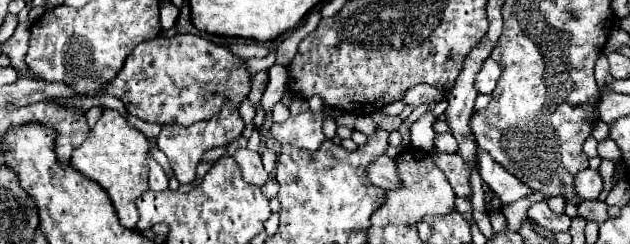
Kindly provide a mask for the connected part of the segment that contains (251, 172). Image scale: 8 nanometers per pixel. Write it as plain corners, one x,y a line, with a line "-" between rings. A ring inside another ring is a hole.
243,148
243,150
237,150
233,158
239,164
241,176
247,184
253,184
253,186
261,188
269,180
269,174
265,172
265,168
261,164
259,152
251,152
249,148

